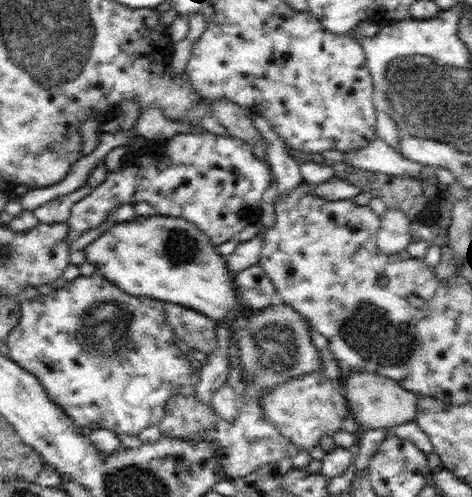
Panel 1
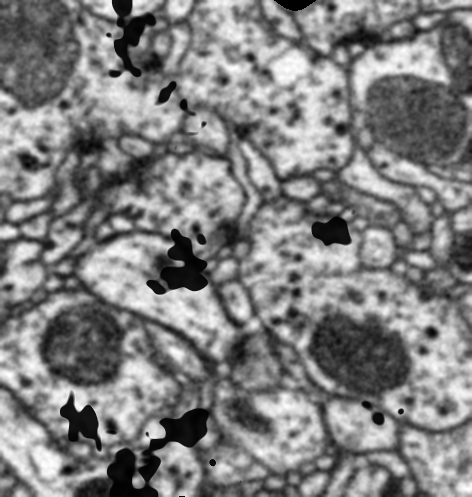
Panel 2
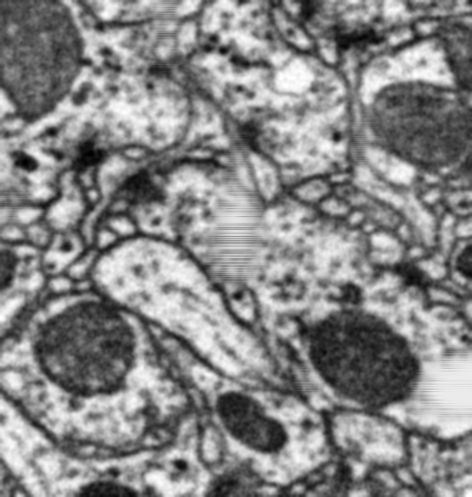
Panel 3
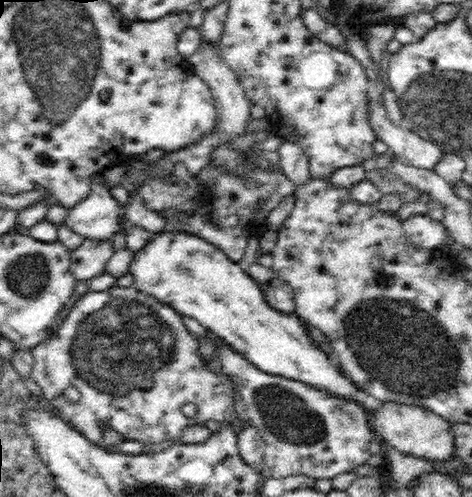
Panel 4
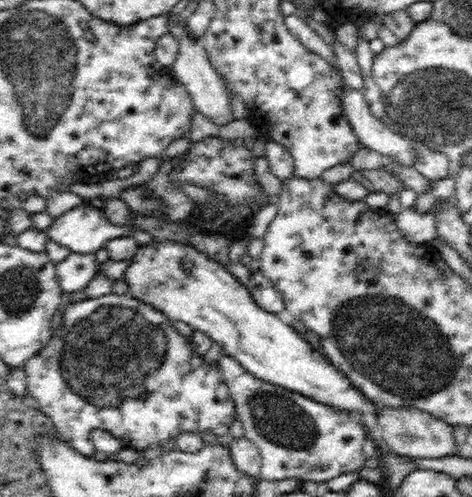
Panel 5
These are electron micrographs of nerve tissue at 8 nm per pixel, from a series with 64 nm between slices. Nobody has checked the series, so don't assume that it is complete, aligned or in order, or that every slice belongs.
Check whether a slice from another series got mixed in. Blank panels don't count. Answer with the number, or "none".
none

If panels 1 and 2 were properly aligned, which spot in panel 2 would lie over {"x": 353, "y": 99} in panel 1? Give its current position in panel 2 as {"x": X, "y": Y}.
{"x": 336, "y": 119}

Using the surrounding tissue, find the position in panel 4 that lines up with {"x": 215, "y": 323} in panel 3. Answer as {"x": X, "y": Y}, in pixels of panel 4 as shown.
{"x": 250, "y": 317}

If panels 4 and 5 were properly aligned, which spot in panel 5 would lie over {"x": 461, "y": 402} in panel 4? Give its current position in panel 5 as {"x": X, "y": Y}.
{"x": 453, "y": 400}

